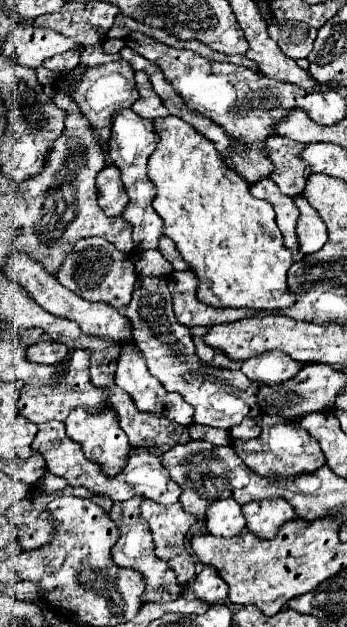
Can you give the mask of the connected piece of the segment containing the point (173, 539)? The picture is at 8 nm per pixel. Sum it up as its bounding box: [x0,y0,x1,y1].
[141,500,199,586]

